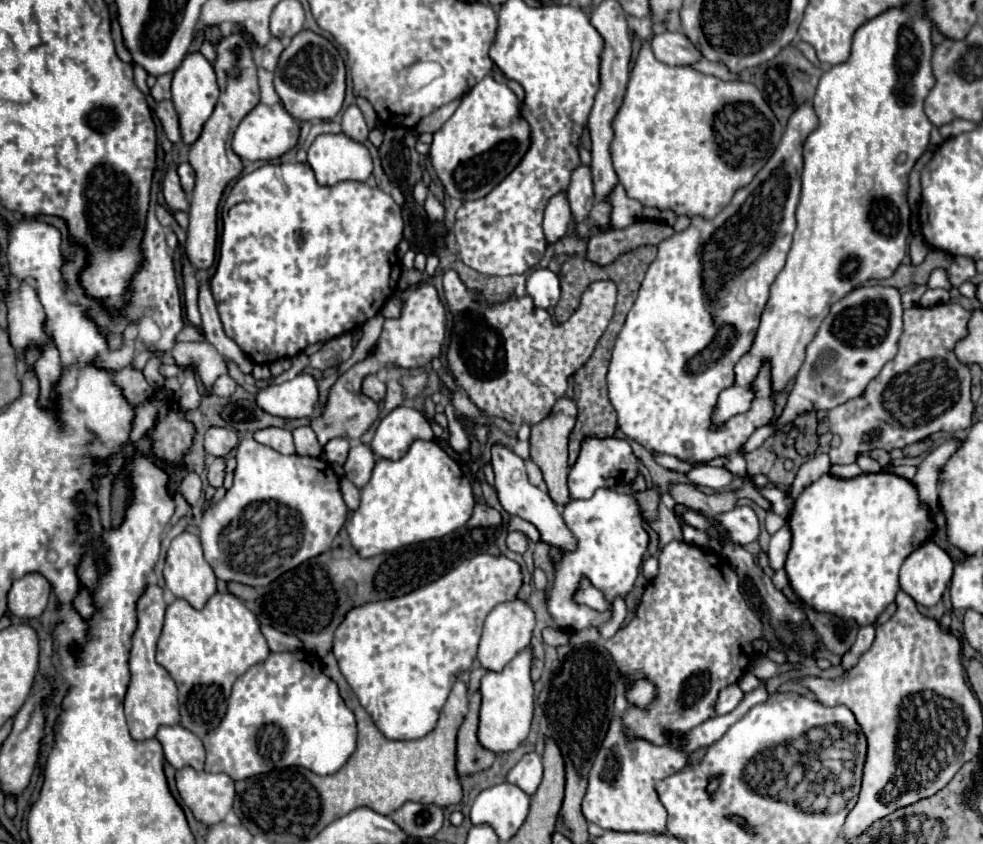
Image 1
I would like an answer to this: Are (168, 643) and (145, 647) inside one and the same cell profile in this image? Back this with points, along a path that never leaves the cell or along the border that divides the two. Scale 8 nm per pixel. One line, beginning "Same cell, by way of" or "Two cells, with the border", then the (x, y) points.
Two cells, with the border (168, 601), (162, 632), (157, 642), (155, 658), (176, 682), (180, 722)

